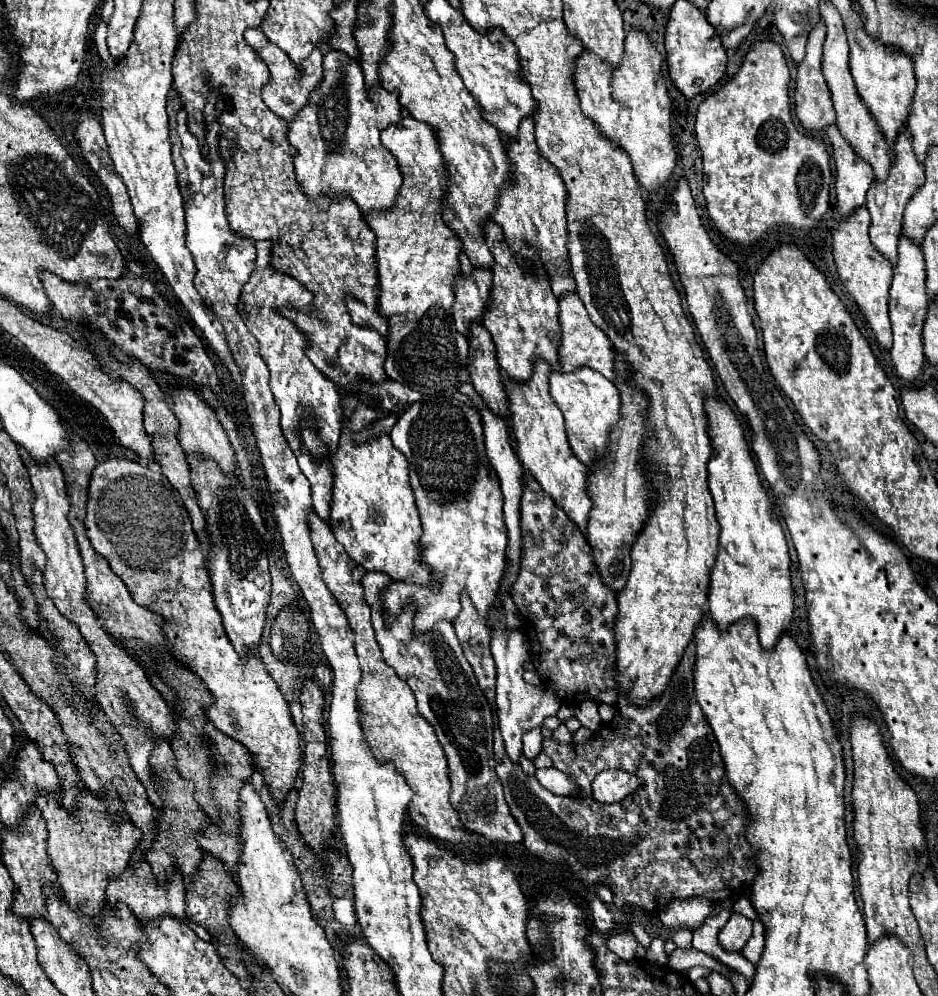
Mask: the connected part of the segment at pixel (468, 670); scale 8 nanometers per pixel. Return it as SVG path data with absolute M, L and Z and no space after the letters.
M372 571L364 575L362 585L364 597L372 607L372 625L376 629L376 641L382 649L384 661L394 667L396 673L410 685L416 695L420 715L434 725L438 741L444 747L452 781L452 805L460 813L464 827L496 843L510 845L522 841L520 827L508 813L508 803L494 771L492 711L484 693L478 687L470 663L462 655L462 647L458 643L452 623L440 621L434 631L416 637L416 633L412 631L414 607L406 605L404 613L390 627L384 627L378 593L386 585L390 585L390 577Z

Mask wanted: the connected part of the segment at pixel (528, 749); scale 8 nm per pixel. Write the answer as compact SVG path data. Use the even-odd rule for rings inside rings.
M540 729L528 731L526 735L523 735L522 741L524 757L533 761L536 755L540 753L540 749L542 749L542 733L540 733Z

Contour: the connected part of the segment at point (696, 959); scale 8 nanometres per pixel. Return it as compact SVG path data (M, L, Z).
M678 947L674 953L668 955L668 967L670 967L672 971L684 973L684 971L688 971L688 969L694 967L694 965L702 965L702 967L706 967L706 969L710 969L710 971L718 971L718 973L722 973L722 975L728 975L726 967L722 967L722 965L716 963L712 957L708 957L706 953L694 949L694 947L690 947L690 949L680 949L680 947Z

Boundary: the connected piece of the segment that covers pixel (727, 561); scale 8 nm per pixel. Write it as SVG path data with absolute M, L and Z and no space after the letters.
M708 399L704 407L712 423L710 435L716 449L716 455L708 463L708 487L720 523L718 557L710 573L708 617L722 633L740 619L754 619L760 645L770 651L790 627L794 609L786 535L760 483L736 415L722 399Z

